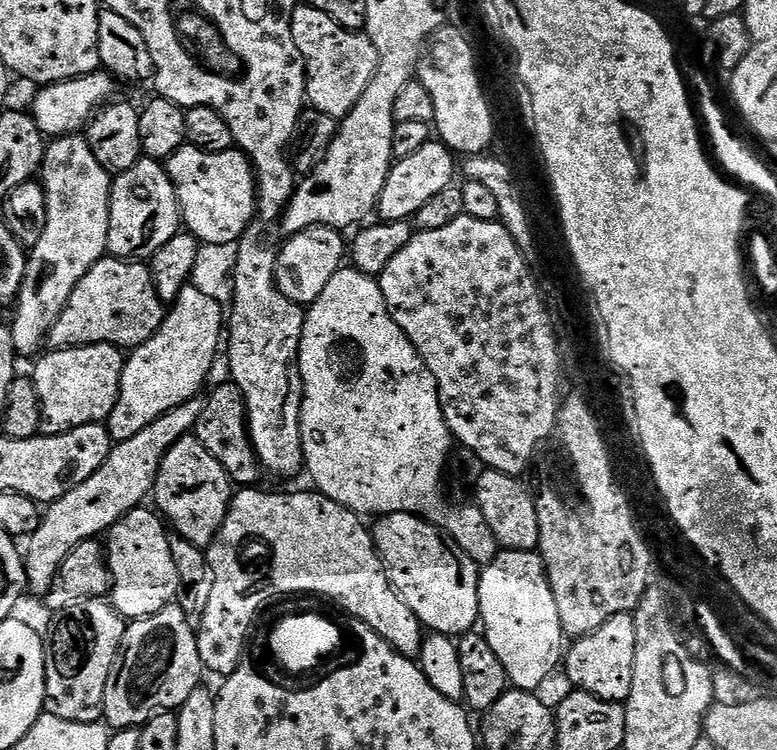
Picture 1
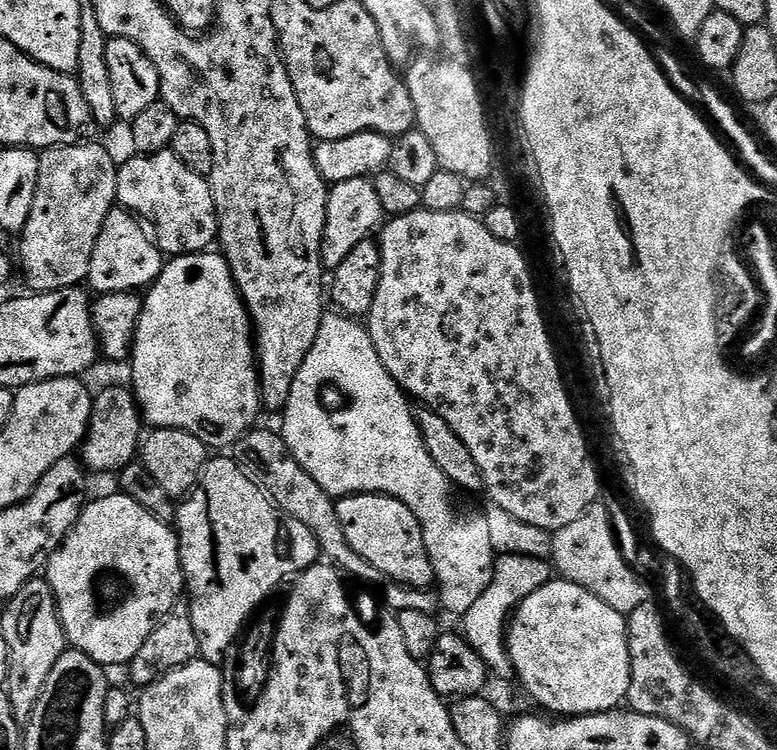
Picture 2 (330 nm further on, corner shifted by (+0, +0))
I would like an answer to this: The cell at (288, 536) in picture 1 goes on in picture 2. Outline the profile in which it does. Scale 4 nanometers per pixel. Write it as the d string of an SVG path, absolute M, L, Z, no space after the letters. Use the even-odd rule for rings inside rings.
M212 458L204 465L196 487L183 497L182 503L177 507L174 531L180 541L180 568L184 571L186 600L188 596L186 611L192 617L200 651L199 659L217 666L223 665L224 655L231 650L232 643L234 648L241 639L245 631L244 623L251 618L252 611L254 616L257 609L265 603L263 600L284 579L287 581L299 576L321 559L320 547L314 534L310 534L310 530L306 530L302 522L281 512L262 489L254 486L254 482L250 482L250 478L242 474L236 461L231 458Z

